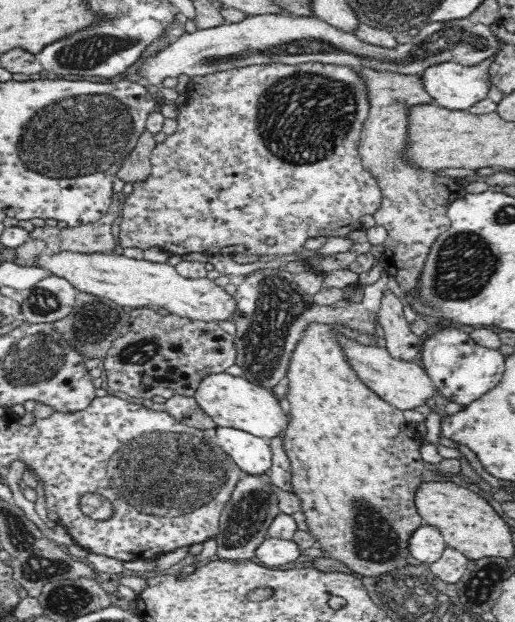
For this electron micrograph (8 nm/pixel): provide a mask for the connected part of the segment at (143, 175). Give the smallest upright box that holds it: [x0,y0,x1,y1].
[116,130,156,182]

